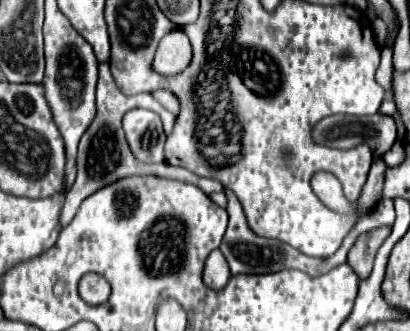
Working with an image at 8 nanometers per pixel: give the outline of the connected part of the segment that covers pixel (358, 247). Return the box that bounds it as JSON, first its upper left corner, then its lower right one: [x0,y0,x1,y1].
[348,226,392,278]

